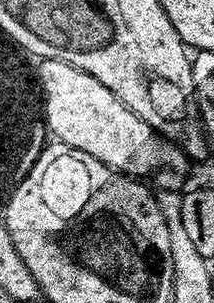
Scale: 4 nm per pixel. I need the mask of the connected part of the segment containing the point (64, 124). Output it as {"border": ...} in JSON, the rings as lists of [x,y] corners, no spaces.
{"border":[[[54,58],[44,59],[38,66],[41,67],[35,78],[43,95],[47,130],[56,141],[79,148],[79,152],[95,156],[95,160],[126,176],[145,176],[141,174],[153,174],[161,169],[181,170],[187,165],[180,146],[174,146],[139,120],[139,116],[135,116],[135,112],[124,106],[110,90],[103,88],[95,76]]]}

